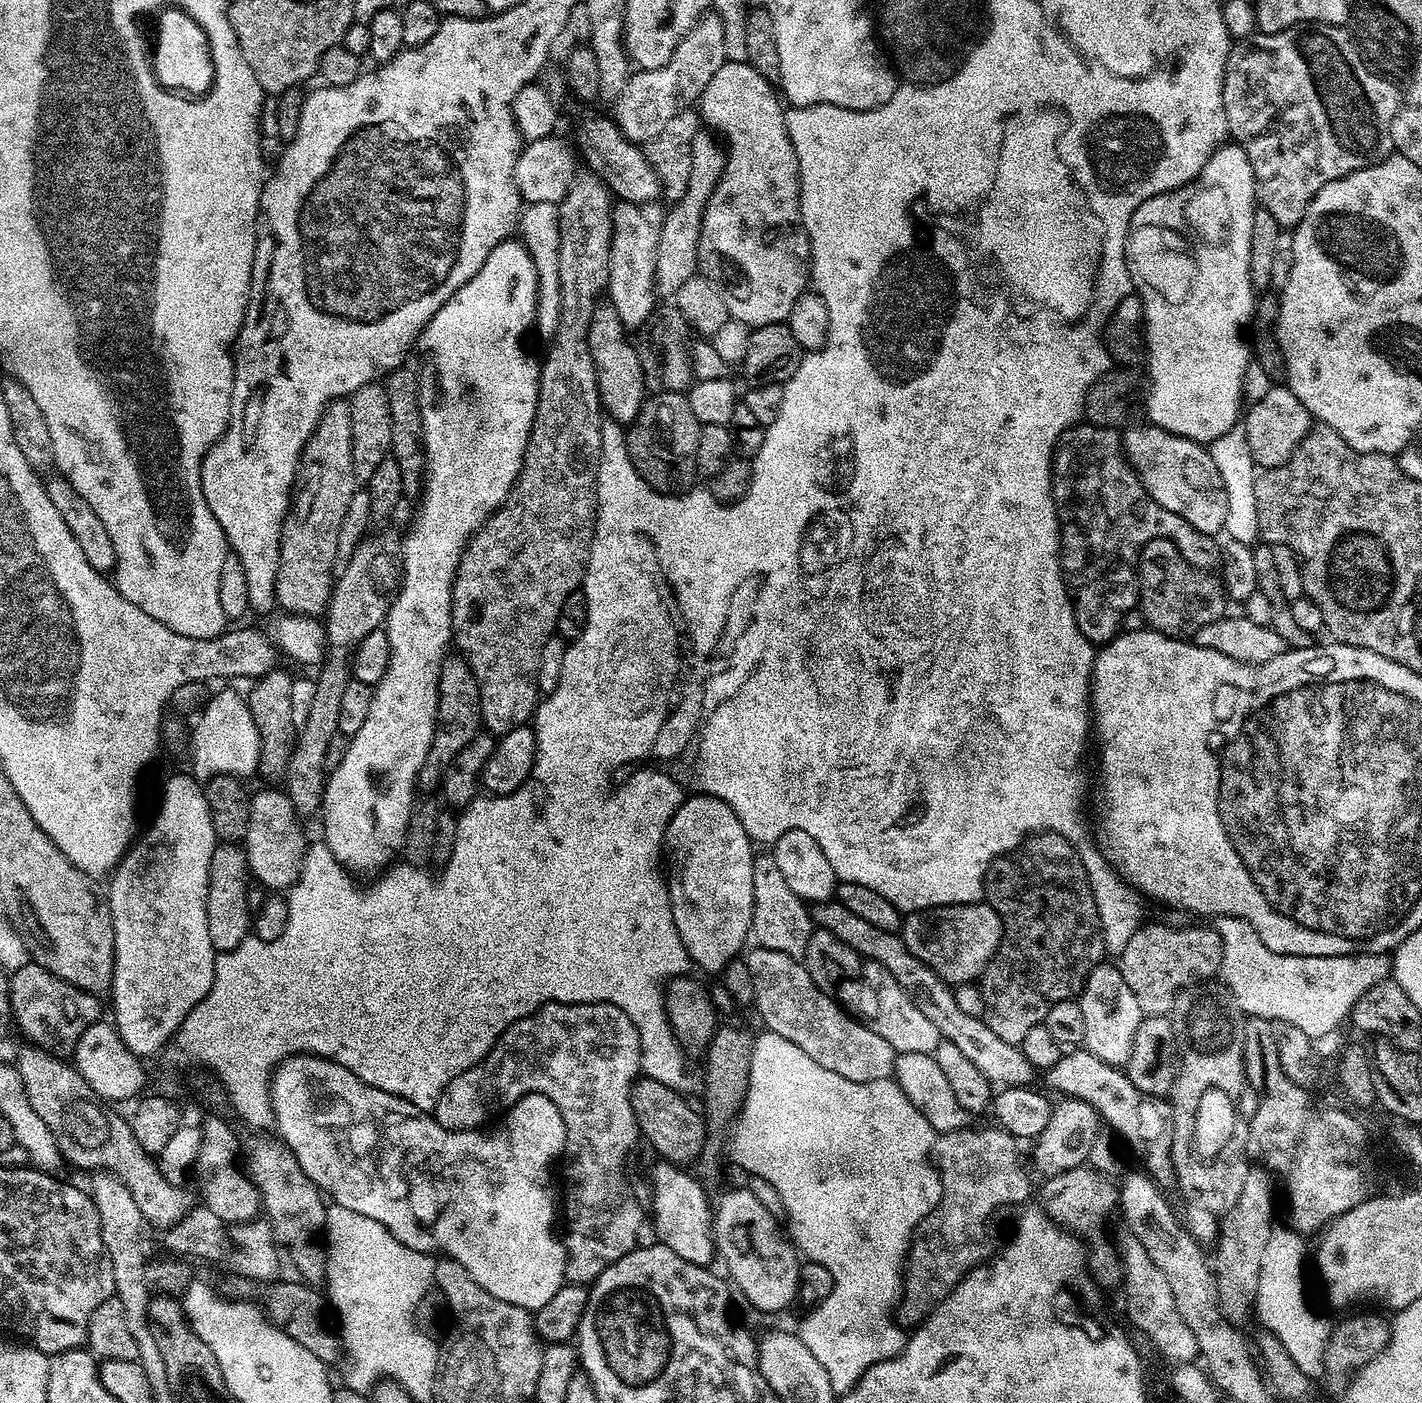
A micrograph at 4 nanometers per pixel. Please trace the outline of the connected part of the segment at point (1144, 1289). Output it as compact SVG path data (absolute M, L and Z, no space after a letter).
M1121 1231L1120 1246L1118 1242L1118 1261L1123 1268L1122 1291L1124 1290L1124 1308L1128 1311L1128 1320L1134 1327L1145 1332L1152 1339L1152 1344L1173 1365L1190 1364L1197 1359L1198 1342L1194 1338L1194 1330L1186 1326L1182 1314L1178 1314L1178 1306L1174 1302L1174 1290L1170 1290L1170 1282L1166 1282L1166 1274L1154 1266L1150 1254L1146 1254L1146 1246L1138 1242L1138 1238L1130 1231Z

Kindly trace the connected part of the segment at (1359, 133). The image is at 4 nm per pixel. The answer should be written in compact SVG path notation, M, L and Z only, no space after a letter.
M1310 24L1287 28L1281 32L1262 32L1237 39L1226 58L1226 74L1222 82L1222 106L1226 110L1228 135L1242 150L1246 150L1246 158L1250 158L1250 170L1254 170L1256 183L1256 203L1261 208L1270 210L1274 222L1278 222L1281 229L1292 230L1302 222L1308 209L1308 203L1316 197L1318 190L1354 170L1362 170L1366 166L1374 166L1388 156L1393 155L1394 149L1390 138L1390 126L1398 119L1396 112L1400 108L1402 92L1395 88L1391 79L1385 78L1379 71L1373 70L1366 63L1353 37L1344 33L1343 27L1334 24Z

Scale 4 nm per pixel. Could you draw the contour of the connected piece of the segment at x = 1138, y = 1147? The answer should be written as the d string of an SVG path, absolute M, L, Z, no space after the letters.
M1072 1050L1069 1054L1061 1055L1061 1058L1058 1062L1054 1062L1054 1066L1050 1066L1044 1073L1044 1080L1046 1083L1049 1084L1050 1087L1053 1088L1054 1091L1060 1092L1056 1093L1059 1094L1061 1097L1064 1098L1071 1098L1074 1100L1081 1100L1082 1102L1086 1102L1090 1106L1094 1106L1094 1110L1096 1113L1099 1114L1100 1118L1108 1125L1108 1123L1112 1126L1113 1130L1117 1132L1118 1135L1121 1136L1122 1139L1125 1140L1126 1143L1132 1147L1132 1152L1134 1155L1137 1156L1138 1159L1144 1163L1143 1169L1147 1172L1149 1176L1152 1177L1153 1180L1156 1181L1157 1184L1161 1186L1167 1186L1168 1183L1170 1185L1173 1183L1174 1175L1172 1171L1172 1164L1171 1164L1171 1134L1172 1134L1172 1106L1171 1103L1167 1099L1158 1097L1158 1096L1151 1096L1150 1094L1146 1094L1142 1090L1138 1090L1138 1086L1134 1086L1134 1082L1130 1082L1130 1078L1128 1077L1127 1071L1121 1070L1115 1064L1107 1064L1106 1062L1102 1062L1102 1058L1098 1058L1094 1054L1090 1054L1086 1050Z

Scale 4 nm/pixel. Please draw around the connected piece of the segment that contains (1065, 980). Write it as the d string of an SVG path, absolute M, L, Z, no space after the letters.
M1038 832L1027 836L1013 852L1008 852L1006 855L993 860L992 865L989 866L984 875L984 900L999 914L1004 927L1004 937L1000 939L998 950L992 955L992 960L984 967L984 975L978 981L984 999L982 1019L990 1026L990 1030L994 1030L994 1034L998 1034L998 1038L1002 1038L1002 1042L1010 1042L1018 1046L1022 1042L1022 1038L1026 1038L1029 1030L1034 1030L1034 1026L1044 1023L1046 1014L1050 1014L1050 1006L1054 1006L1063 1000L1079 997L1090 970L1094 970L1096 965L1105 959L1100 907L1098 902L1094 902L1092 881L1087 870L1082 866L1080 853L1077 852L1075 846L1069 840L1062 838L1057 832Z

